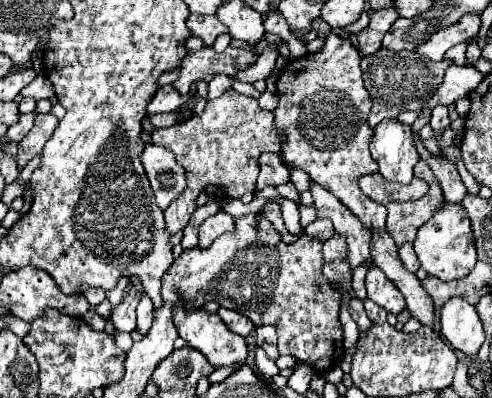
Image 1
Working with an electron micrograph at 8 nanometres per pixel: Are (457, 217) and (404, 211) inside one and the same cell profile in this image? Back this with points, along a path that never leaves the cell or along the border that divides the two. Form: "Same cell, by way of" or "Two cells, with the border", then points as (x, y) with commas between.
Two cells, with the border (414, 241), (417, 235), (417, 230), (423, 224), (425, 224), (425, 222), (428, 222), (443, 207), (444, 201)

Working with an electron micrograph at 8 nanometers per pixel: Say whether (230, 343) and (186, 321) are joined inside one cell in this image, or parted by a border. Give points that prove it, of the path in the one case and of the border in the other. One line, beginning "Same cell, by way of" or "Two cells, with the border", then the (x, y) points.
Same cell, by way of (207, 325)

